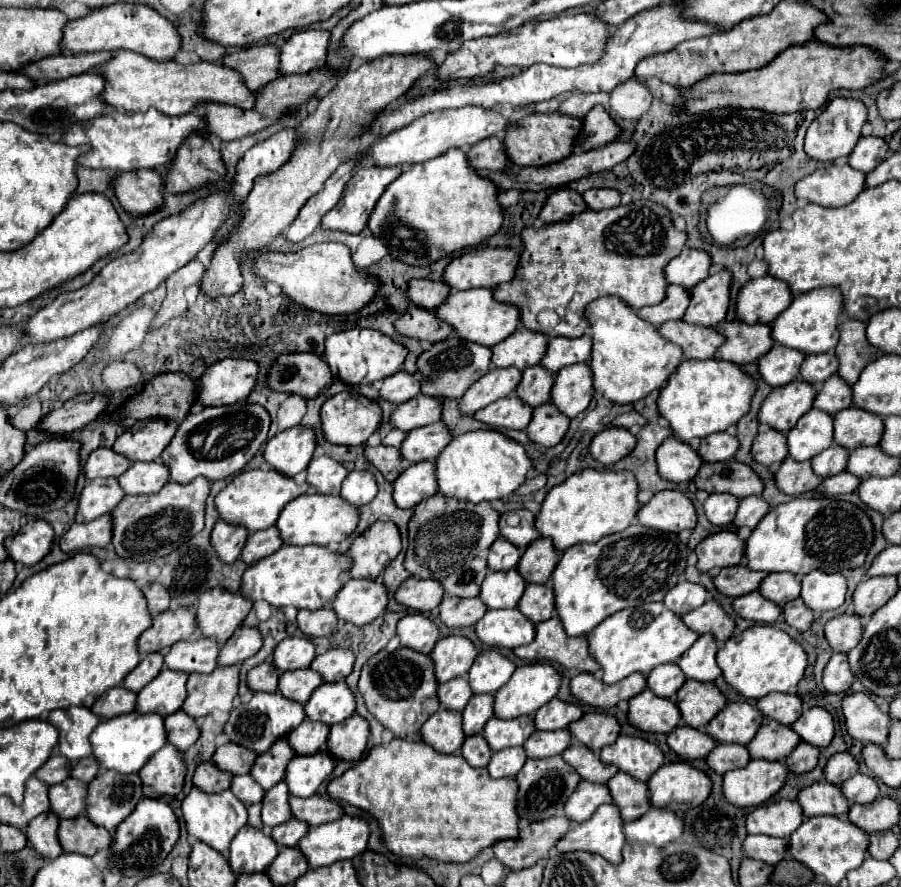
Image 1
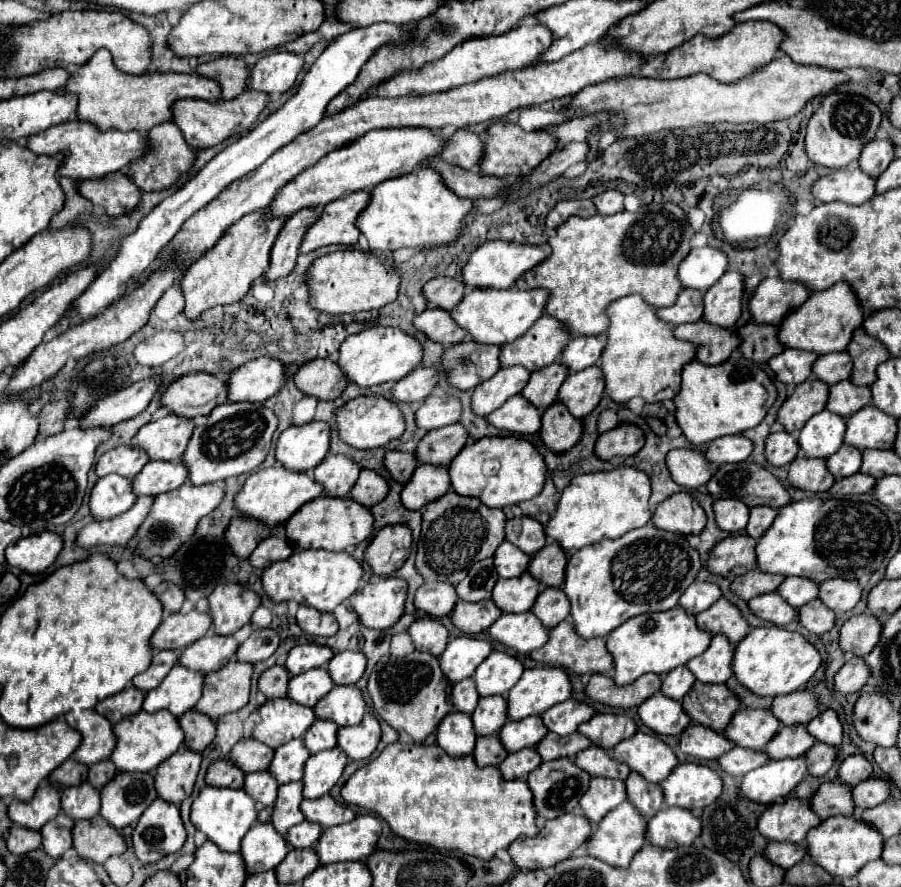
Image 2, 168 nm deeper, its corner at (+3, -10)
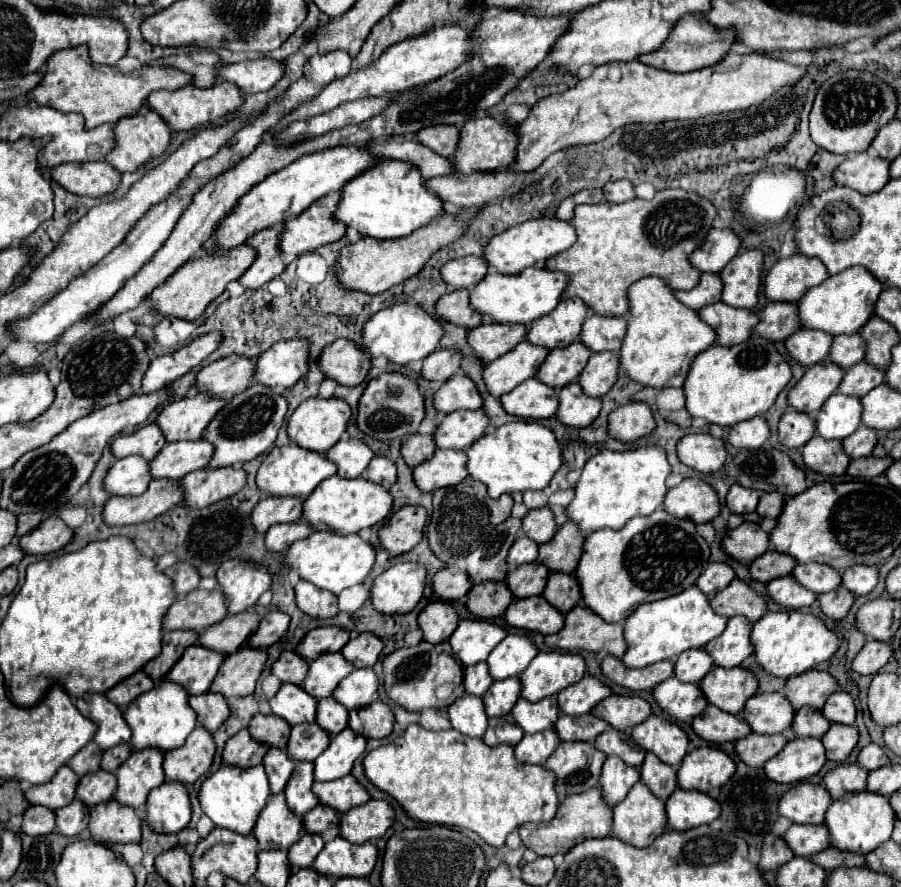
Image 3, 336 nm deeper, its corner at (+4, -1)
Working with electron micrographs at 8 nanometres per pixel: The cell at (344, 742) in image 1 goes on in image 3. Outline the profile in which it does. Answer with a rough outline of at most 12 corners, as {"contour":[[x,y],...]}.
{"contour":[[386,704],[350,710],[348,726],[364,738],[384,738],[394,716]]}

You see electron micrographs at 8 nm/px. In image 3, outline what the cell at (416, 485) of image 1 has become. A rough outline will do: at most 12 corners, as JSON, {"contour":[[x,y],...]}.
{"contour":[[436,450],[414,468],[422,492],[468,476],[462,450]]}

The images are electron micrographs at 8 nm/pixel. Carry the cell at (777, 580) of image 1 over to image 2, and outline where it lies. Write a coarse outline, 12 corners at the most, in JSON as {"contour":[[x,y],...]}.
{"contour":[[787,577],[781,597],[799,609],[817,599],[819,583],[807,577]]}

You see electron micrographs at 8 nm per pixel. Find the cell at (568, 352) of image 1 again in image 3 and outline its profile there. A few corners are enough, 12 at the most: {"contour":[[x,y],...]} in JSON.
{"contour":[[588,314],[580,342],[618,352],[624,318]]}

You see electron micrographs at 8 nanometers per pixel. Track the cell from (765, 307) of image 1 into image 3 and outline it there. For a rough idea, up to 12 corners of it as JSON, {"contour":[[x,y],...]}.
{"contour":[[794,254],[766,274],[768,302],[798,302],[828,278],[816,258]]}

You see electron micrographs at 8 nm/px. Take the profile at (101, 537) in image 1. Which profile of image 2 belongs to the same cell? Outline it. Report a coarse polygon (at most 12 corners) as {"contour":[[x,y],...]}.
{"contour":[[139,497],[123,515],[89,523],[83,547],[127,545],[149,515],[153,497]]}

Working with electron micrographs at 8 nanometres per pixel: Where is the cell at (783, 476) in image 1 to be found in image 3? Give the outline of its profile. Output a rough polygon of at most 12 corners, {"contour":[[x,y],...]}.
{"contour":[[814,436],[802,448],[806,468],[842,476],[850,458],[840,440]]}

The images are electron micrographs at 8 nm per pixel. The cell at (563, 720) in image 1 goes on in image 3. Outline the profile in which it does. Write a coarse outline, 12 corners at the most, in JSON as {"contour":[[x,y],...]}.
{"contour":[[592,676],[556,694],[566,716],[588,714],[612,692]]}

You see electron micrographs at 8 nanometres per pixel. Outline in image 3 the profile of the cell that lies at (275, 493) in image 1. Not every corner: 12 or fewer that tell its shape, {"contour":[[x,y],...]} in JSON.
{"contour":[[296,444],[258,468],[264,496],[308,498],[336,466]]}

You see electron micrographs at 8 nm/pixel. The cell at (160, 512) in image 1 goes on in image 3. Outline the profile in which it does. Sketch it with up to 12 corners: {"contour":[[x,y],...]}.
{"contour":[[240,466],[196,470],[180,480],[184,506],[204,508],[236,494]]}

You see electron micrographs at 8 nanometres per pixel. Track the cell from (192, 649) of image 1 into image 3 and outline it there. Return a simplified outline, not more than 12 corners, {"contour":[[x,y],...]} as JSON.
{"contour":[[256,610],[226,616],[198,644],[232,654],[256,632]]}

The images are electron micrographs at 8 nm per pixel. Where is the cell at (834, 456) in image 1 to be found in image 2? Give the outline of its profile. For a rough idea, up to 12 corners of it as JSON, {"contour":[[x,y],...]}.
{"contour":[[843,445],[827,459],[835,477],[849,477],[861,467],[861,451]]}

